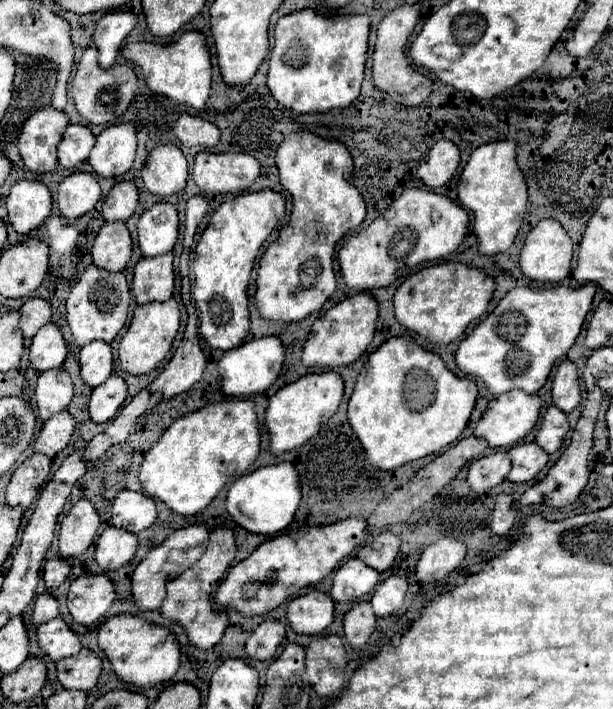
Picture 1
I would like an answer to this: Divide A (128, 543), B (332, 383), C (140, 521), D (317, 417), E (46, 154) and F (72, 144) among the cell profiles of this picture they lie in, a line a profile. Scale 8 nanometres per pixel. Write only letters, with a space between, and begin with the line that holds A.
A
B D
C
E
F

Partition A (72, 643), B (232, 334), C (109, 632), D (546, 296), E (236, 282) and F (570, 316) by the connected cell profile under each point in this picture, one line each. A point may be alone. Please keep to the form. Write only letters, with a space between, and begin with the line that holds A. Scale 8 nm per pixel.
A
B E
C
D F

